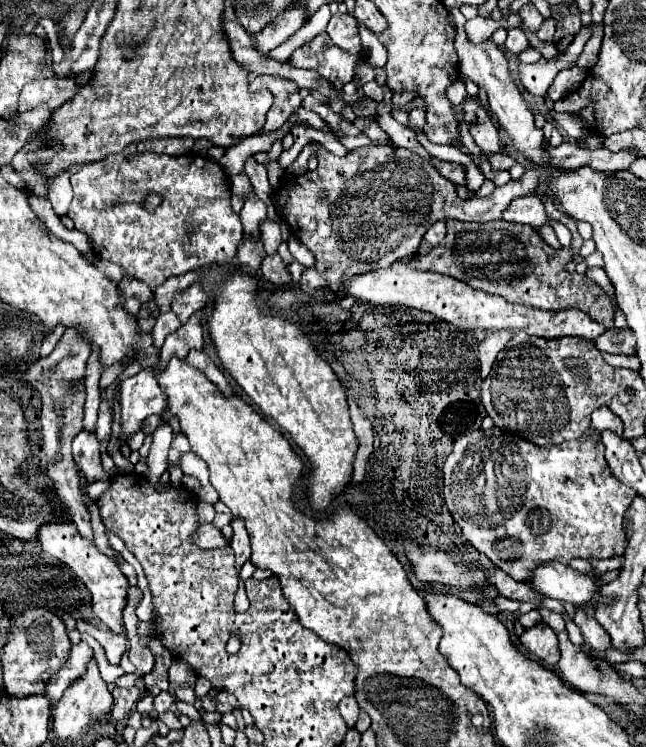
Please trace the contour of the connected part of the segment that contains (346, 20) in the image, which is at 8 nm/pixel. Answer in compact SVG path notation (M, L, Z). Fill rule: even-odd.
M333 15L327 25L327 33L331 41L349 53L359 53L363 49L355 21L357 19L353 15Z

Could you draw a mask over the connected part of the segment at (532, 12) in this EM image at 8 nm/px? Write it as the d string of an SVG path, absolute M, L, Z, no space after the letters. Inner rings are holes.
M532 2L523 6L519 11L519 15L523 17L521 30L524 32L531 31L537 32L545 19L541 13L534 7Z

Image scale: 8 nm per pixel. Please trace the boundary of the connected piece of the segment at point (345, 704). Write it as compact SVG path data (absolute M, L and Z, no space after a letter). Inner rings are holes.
M345 697L345 699L339 703L339 711L341 711L347 727L353 729L355 723L357 723L357 717L359 717L359 705L357 705L357 701L355 701L353 697Z

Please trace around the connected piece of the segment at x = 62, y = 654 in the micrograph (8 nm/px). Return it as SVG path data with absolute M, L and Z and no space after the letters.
M27 609L11 623L9 637L3 647L1 665L5 689L15 697L43 695L47 679L57 675L61 665L67 661L69 649L71 641L67 637L67 629L55 613L47 609Z

